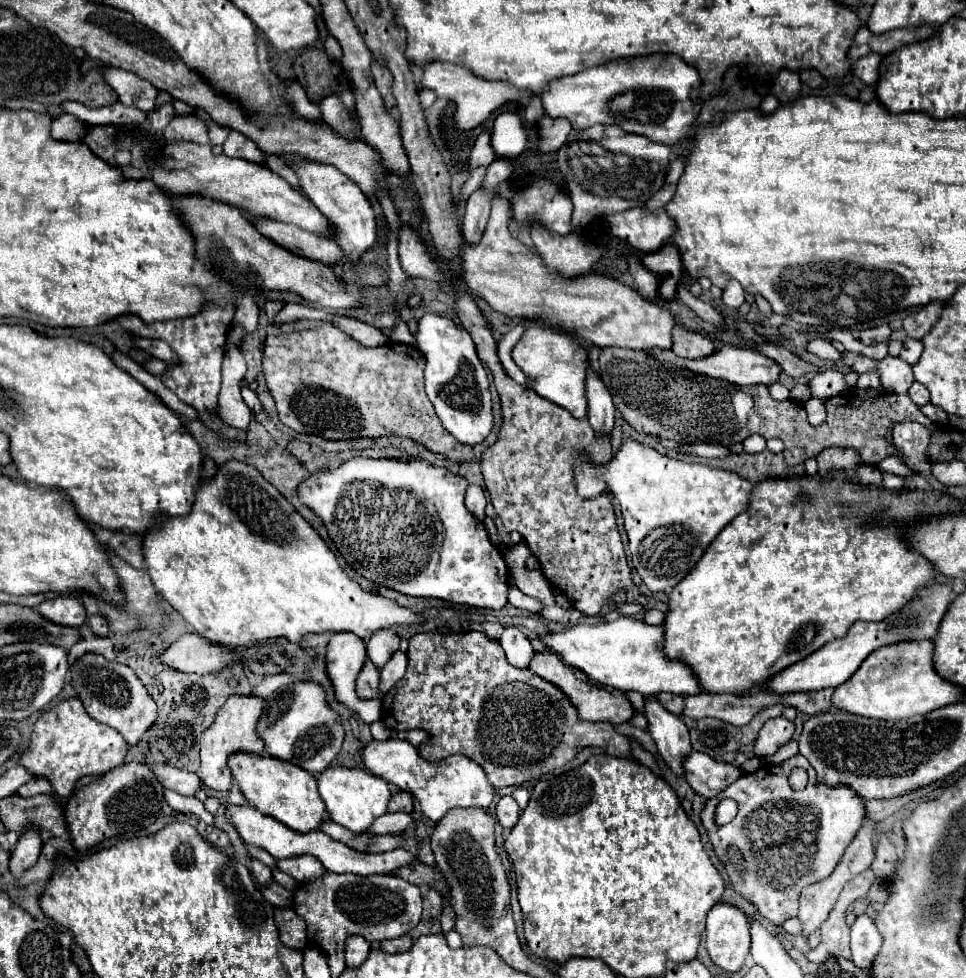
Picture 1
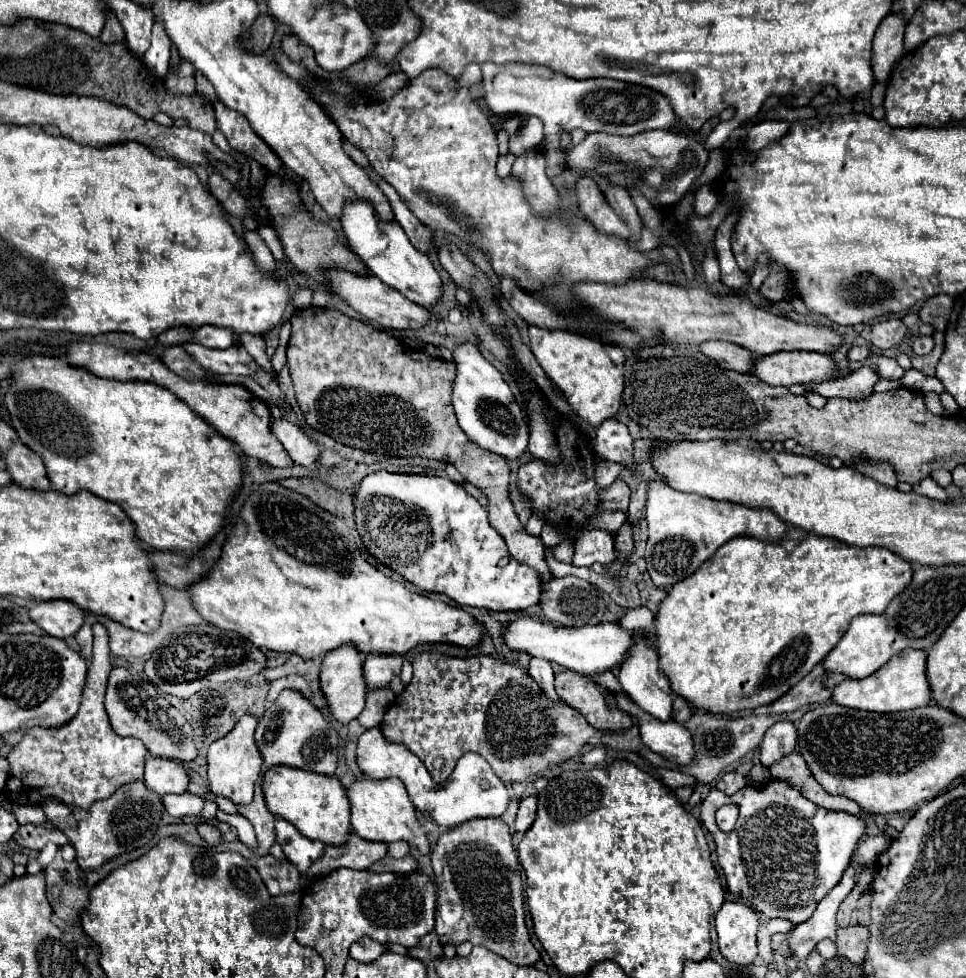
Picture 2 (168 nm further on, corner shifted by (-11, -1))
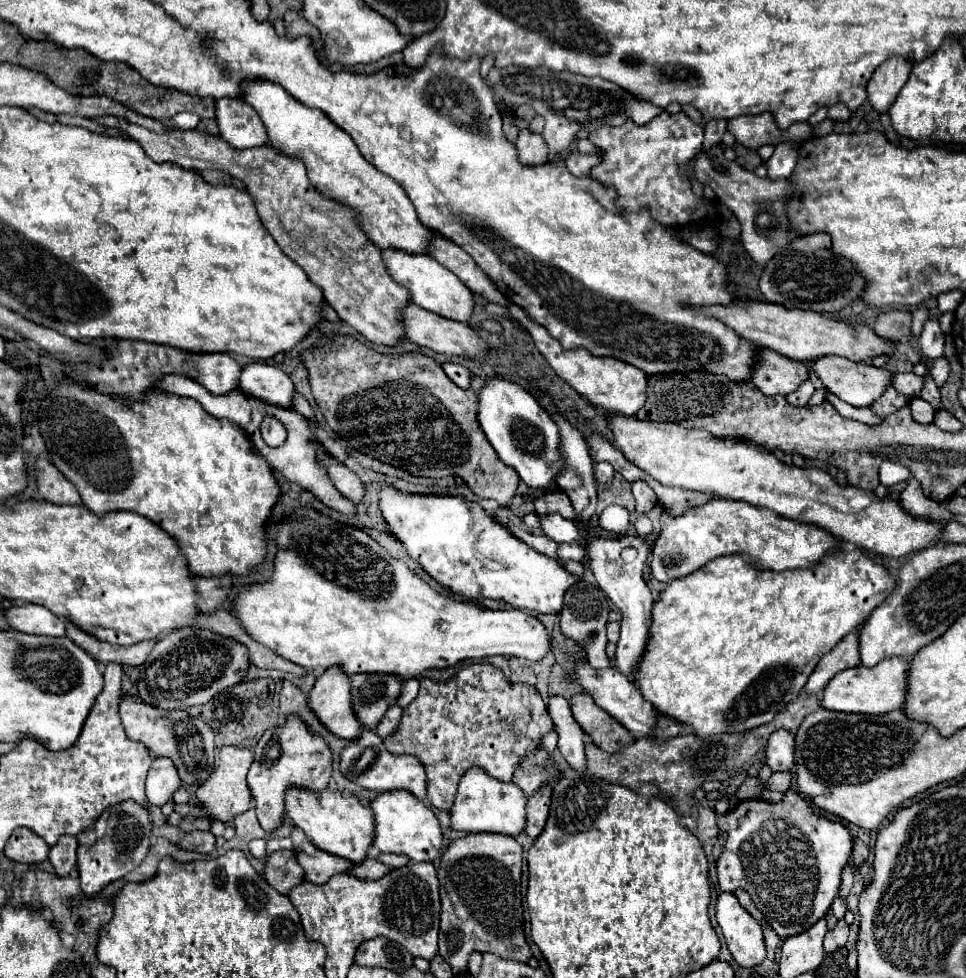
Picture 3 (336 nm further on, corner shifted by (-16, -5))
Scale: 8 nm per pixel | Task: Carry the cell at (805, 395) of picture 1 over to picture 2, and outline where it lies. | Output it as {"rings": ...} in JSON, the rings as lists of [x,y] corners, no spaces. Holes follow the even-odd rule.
{"rings":[[[861,367],[851,371],[839,379],[827,379],[811,385],[811,393],[821,397],[847,397],[847,399],[863,399],[873,393],[873,385],[877,383],[877,373],[871,367]]]}

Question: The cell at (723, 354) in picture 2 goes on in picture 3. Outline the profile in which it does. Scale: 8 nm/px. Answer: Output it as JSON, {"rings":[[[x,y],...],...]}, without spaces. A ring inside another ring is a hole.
{"rings":[[[772,349],[762,351],[760,363],[756,363],[752,383],[766,395],[788,395],[796,391],[810,375],[804,361],[788,359]]]}

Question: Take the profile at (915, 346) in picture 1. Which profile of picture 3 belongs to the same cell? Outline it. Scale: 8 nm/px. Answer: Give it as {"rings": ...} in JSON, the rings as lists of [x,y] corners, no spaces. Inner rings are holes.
{"rings":[[[928,319],[920,335],[920,347],[928,359],[938,359],[944,353],[944,333],[938,319]]]}

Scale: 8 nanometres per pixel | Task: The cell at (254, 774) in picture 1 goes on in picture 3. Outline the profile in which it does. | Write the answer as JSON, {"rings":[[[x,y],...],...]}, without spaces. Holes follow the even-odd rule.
{"rings":[[[288,789],[286,791],[286,817],[300,827],[306,837],[322,851],[344,857],[352,863],[362,863],[372,845],[374,815],[370,807],[364,807],[358,797],[344,797],[340,791],[306,791],[306,789]]]}

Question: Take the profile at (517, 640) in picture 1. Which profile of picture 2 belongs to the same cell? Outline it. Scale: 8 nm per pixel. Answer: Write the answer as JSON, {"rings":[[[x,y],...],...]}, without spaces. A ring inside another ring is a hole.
{"rings":[[[529,657],[529,675],[539,683],[539,687],[547,693],[547,697],[551,697],[553,701],[559,699],[555,689],[553,689],[553,669],[551,669],[551,663],[545,661],[545,659],[535,659],[535,657]]]}

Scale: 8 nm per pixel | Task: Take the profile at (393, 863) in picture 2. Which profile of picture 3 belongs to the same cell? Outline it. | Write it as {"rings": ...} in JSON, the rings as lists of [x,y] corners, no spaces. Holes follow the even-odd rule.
{"rings":[[[368,857],[364,863],[354,865],[354,869],[350,871],[350,875],[358,877],[358,879],[378,879],[378,877],[384,877],[388,871],[390,871],[390,869],[388,869],[384,863]]]}

